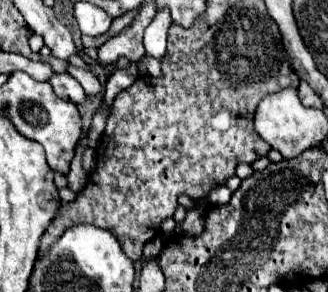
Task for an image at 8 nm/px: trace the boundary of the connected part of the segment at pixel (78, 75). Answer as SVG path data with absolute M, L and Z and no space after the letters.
M68 64L66 72L68 72L72 78L76 78L76 80L82 84L82 88L86 90L86 94L98 94L98 92L102 92L102 86L100 86L100 82L96 80L96 76L94 76L90 70L76 68L76 66Z

